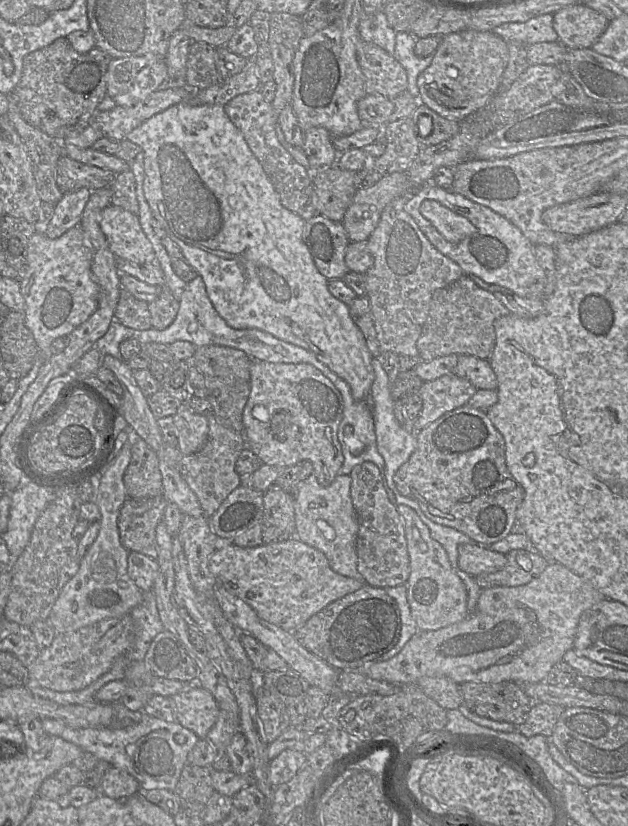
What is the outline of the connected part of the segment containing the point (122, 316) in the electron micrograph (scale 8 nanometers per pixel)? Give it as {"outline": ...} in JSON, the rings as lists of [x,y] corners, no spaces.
{"outline":[[[121,285],[118,303],[114,311],[114,319],[133,330],[142,331],[152,328],[148,303],[136,299]]]}

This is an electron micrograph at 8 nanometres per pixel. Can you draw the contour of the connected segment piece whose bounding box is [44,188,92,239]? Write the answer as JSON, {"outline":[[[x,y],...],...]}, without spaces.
{"outline":[[[81,188],[74,192],[64,193],[55,205],[44,234],[50,239],[56,239],[78,226],[91,192],[88,188]]]}

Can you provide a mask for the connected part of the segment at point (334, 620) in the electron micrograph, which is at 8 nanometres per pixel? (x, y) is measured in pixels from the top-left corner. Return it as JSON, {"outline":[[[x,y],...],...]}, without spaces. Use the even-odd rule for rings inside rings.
{"outline":[[[364,584],[360,589],[331,602],[294,631],[307,650],[337,670],[356,670],[392,649],[399,640],[400,611],[384,588]]]}

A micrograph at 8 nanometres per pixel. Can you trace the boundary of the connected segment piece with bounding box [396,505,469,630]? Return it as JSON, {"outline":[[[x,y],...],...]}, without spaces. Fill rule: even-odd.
{"outline":[[[396,505],[404,520],[409,554],[410,575],[406,582],[407,601],[418,630],[438,630],[460,622],[469,614],[467,591],[463,580],[451,566],[444,547],[430,534],[426,524],[409,506]]]}

